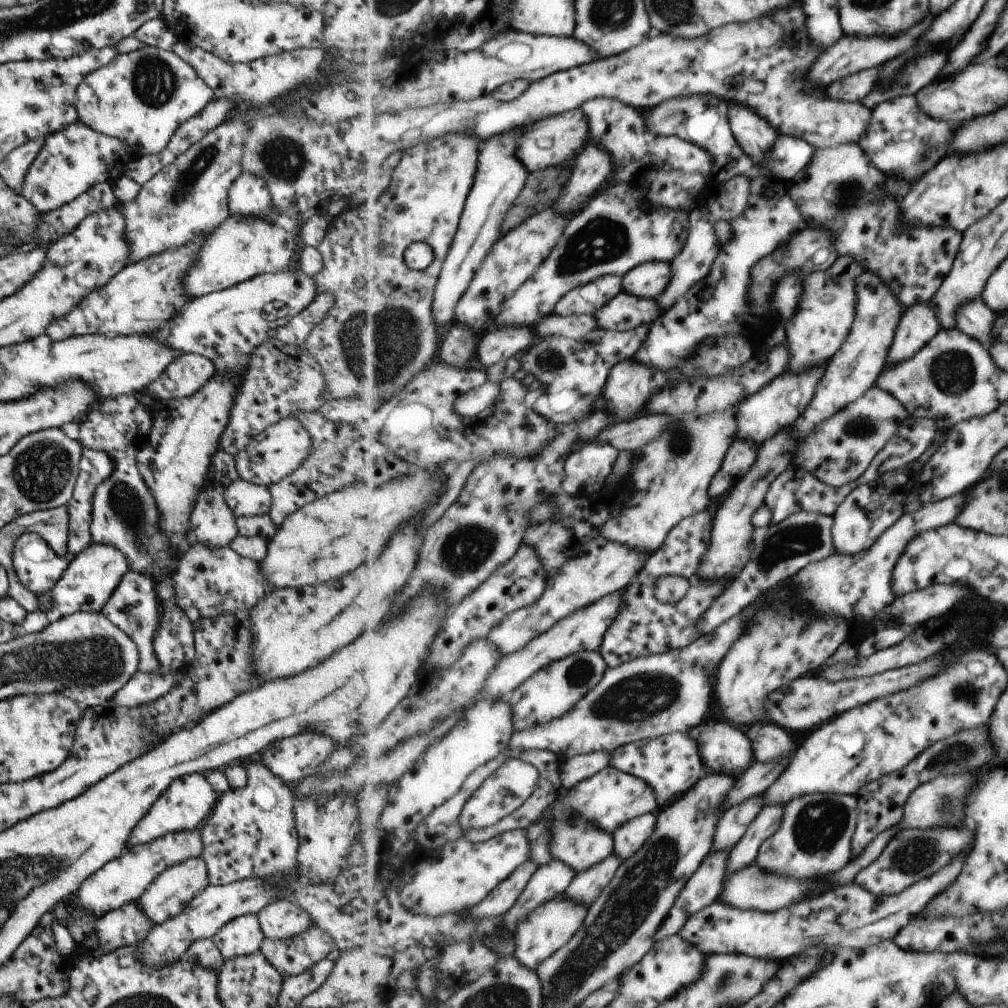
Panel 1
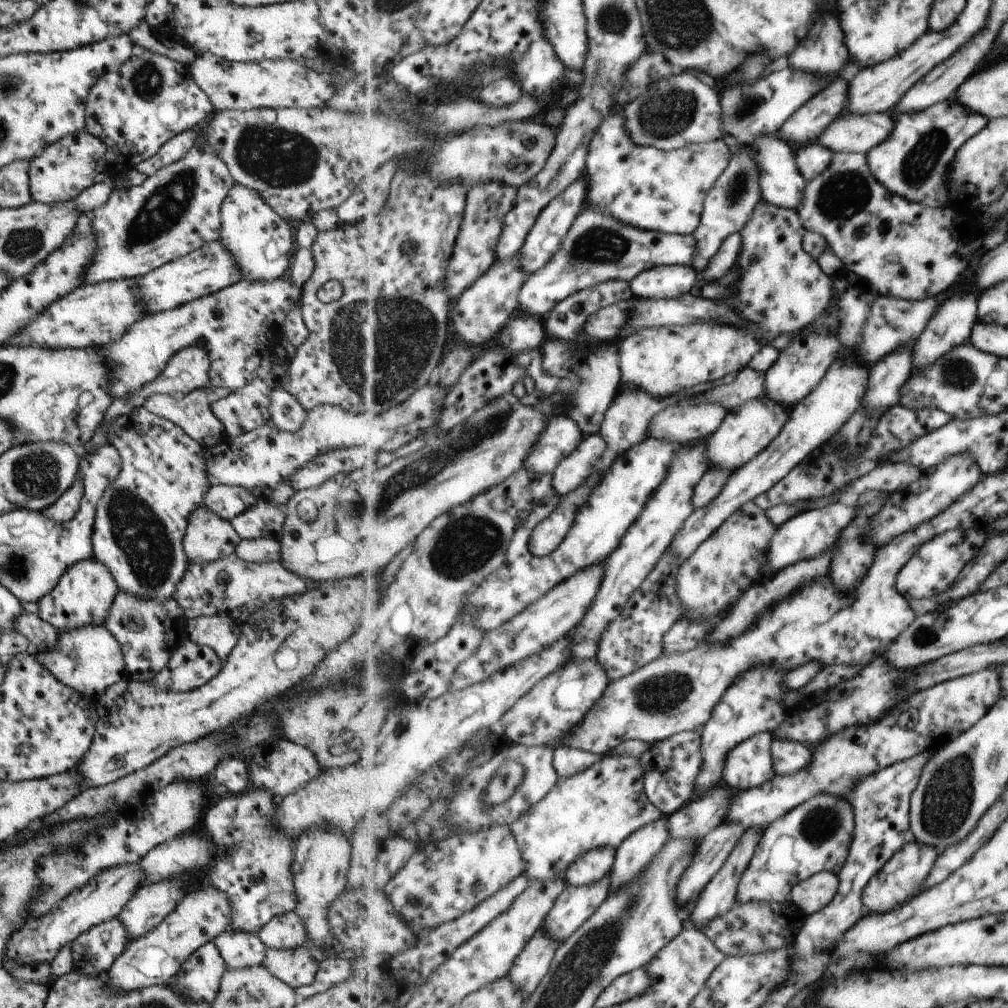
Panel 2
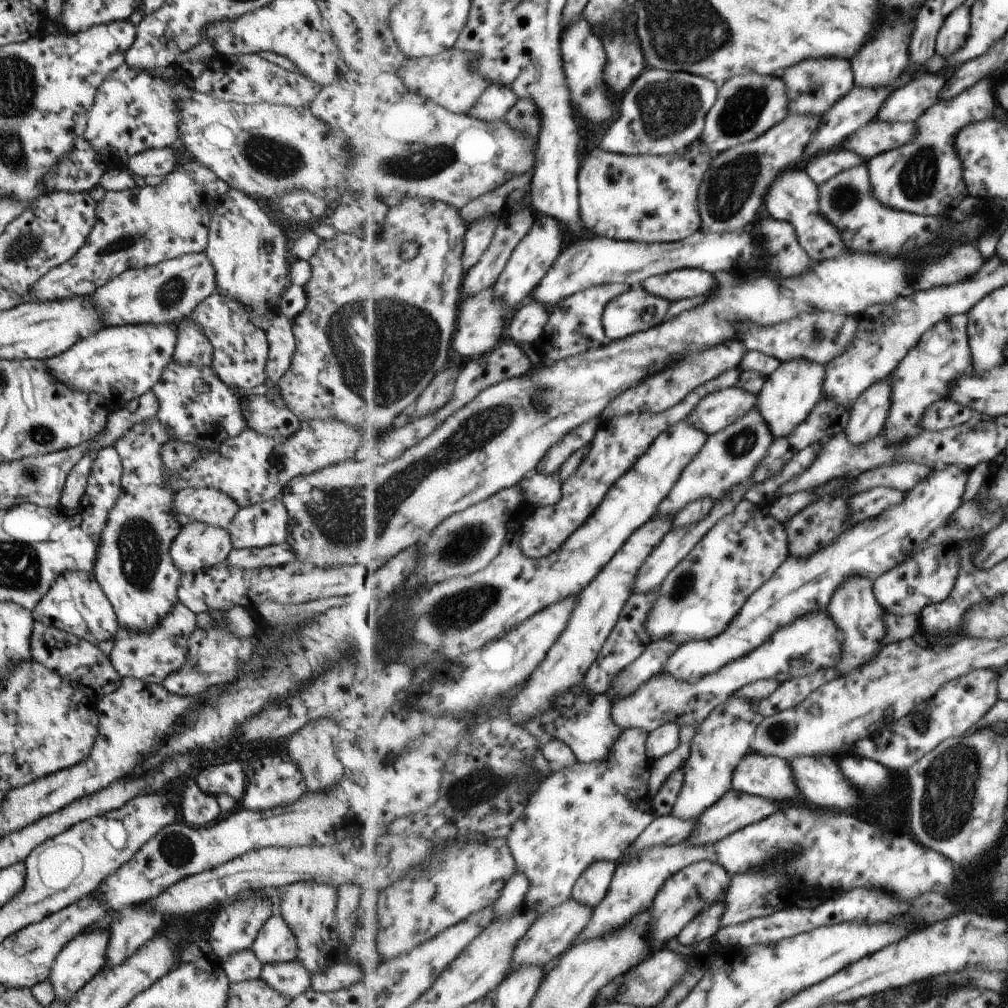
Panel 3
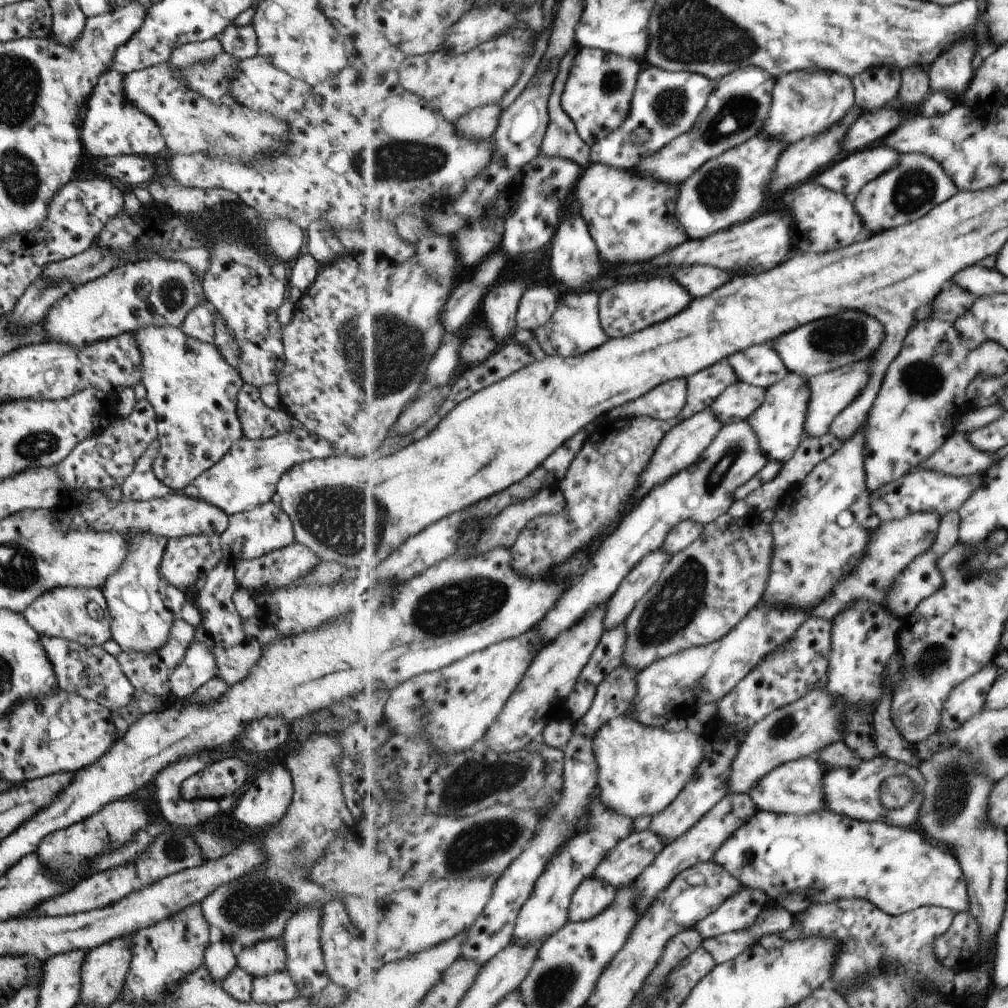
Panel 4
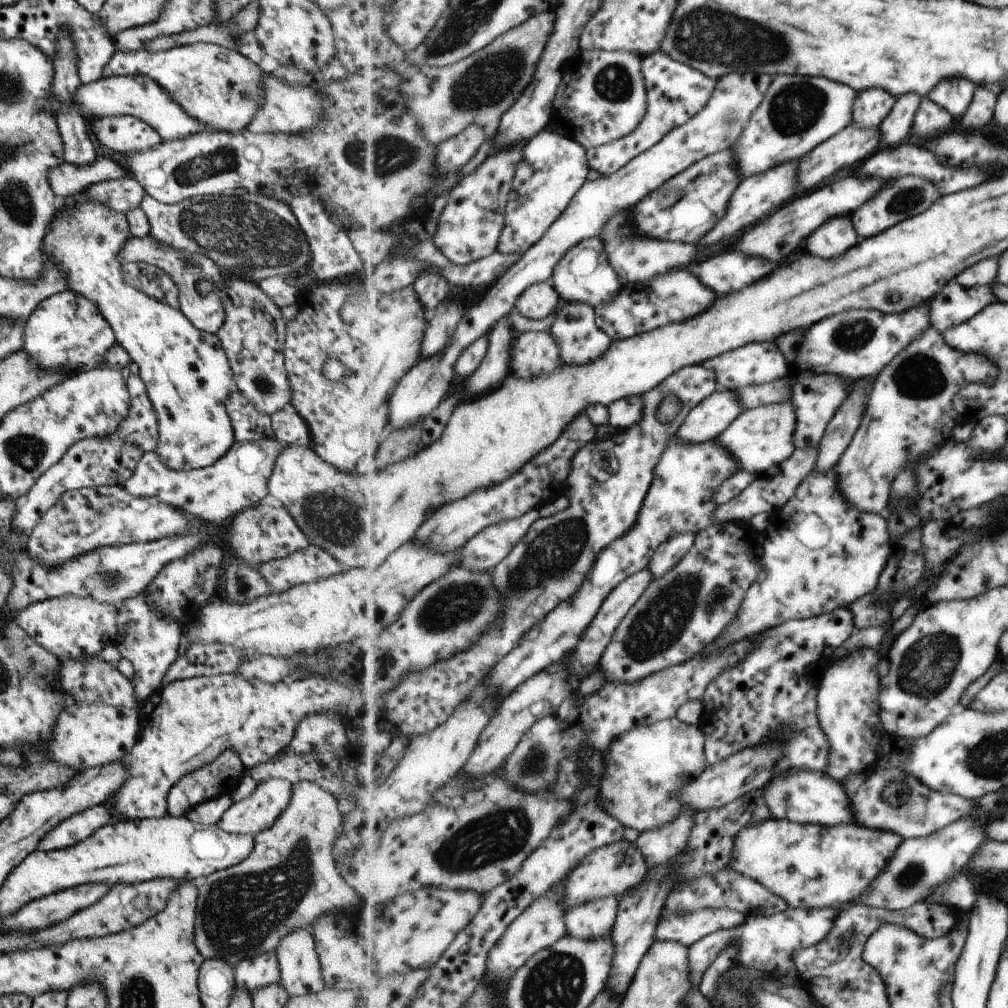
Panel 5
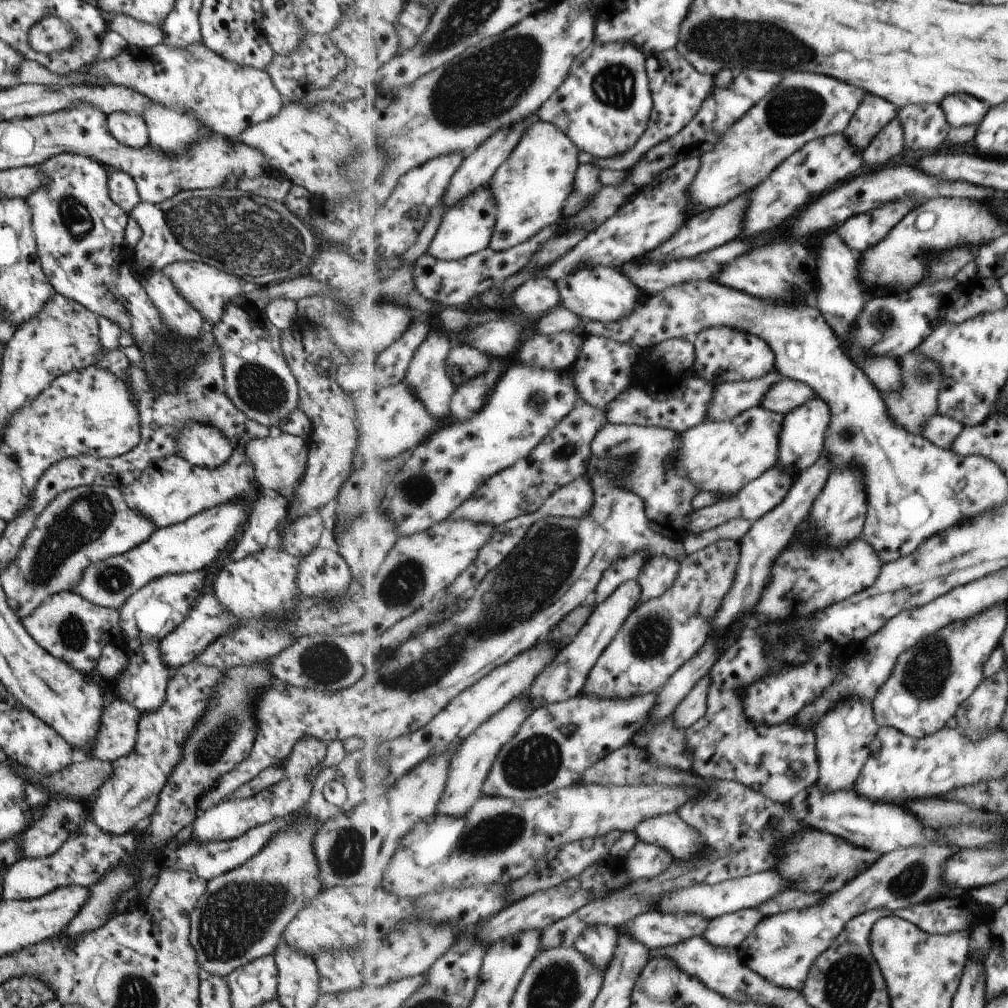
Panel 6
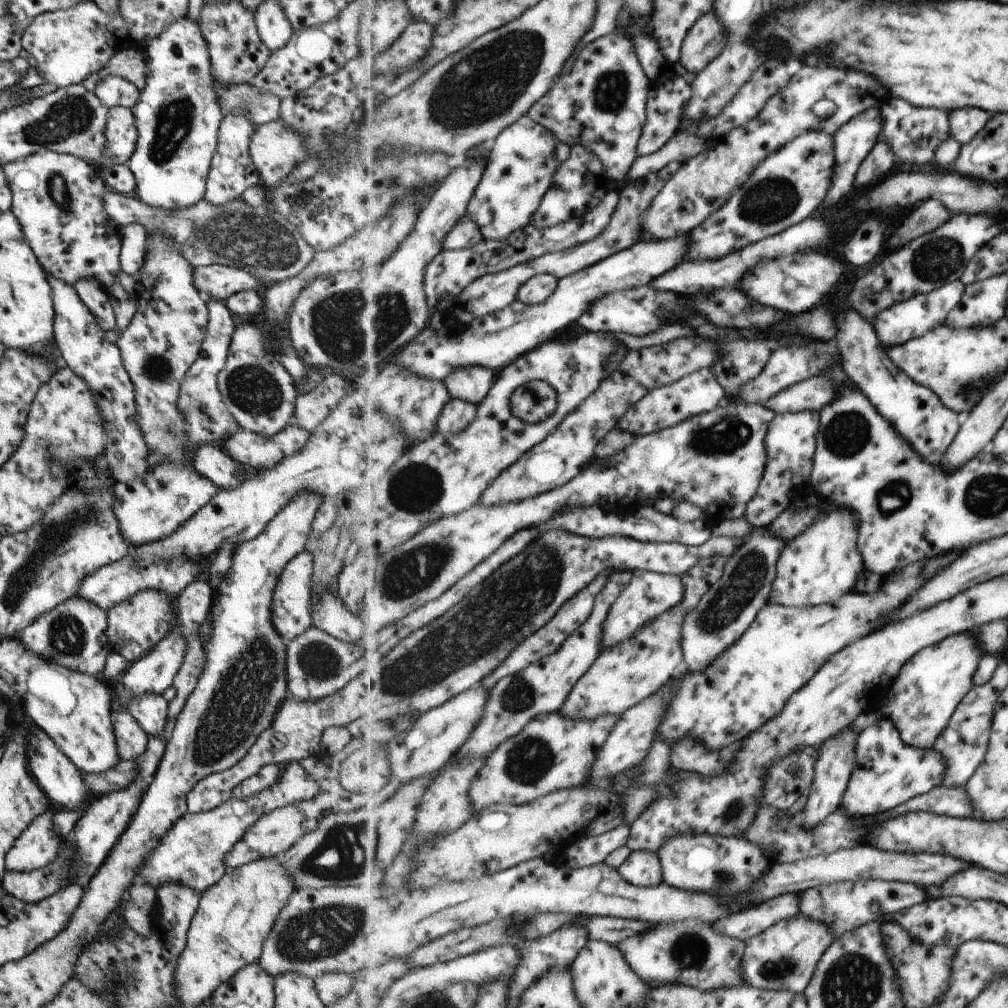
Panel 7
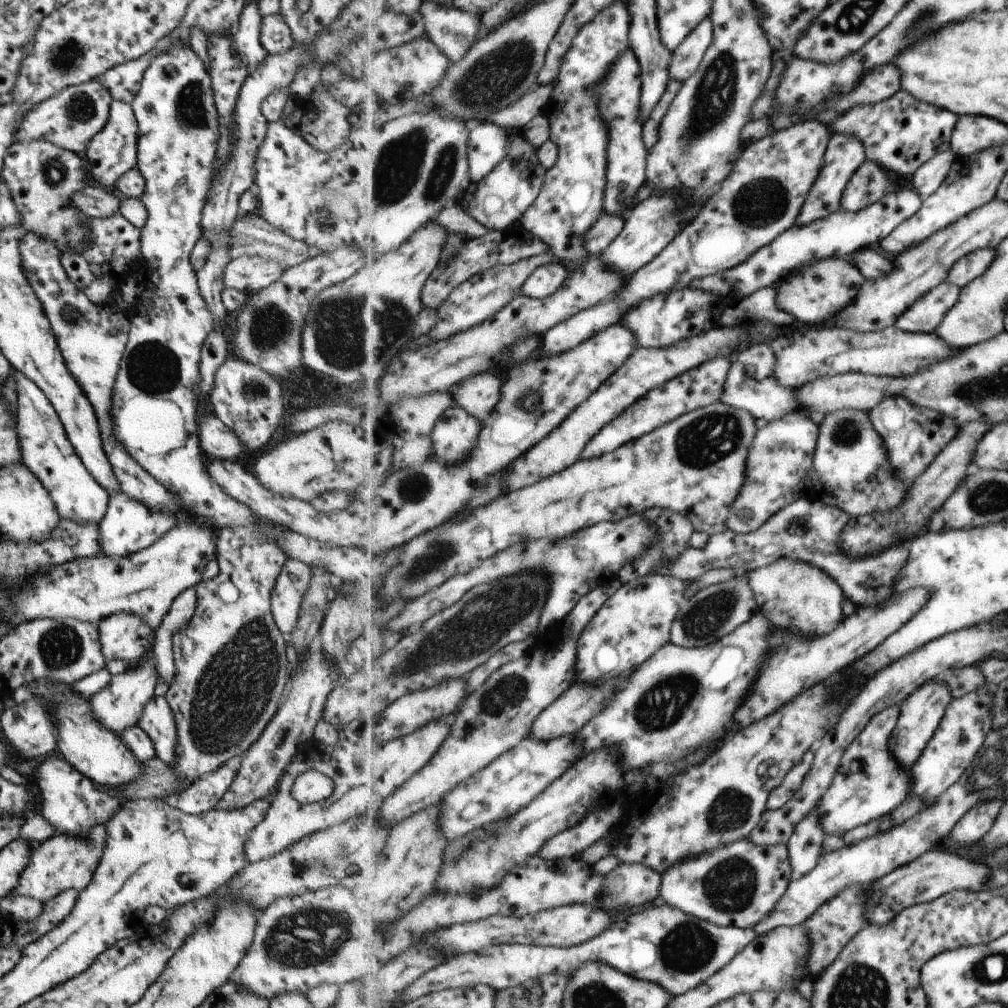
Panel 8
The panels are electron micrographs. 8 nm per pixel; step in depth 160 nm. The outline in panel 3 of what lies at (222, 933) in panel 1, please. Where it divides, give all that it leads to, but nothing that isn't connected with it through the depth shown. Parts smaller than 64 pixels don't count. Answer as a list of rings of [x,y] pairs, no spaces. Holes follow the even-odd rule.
[[[247,949],[229,954],[229,958],[222,962],[222,968],[228,983],[237,984],[259,980],[262,966],[257,962],[257,958],[254,958],[253,952]]]

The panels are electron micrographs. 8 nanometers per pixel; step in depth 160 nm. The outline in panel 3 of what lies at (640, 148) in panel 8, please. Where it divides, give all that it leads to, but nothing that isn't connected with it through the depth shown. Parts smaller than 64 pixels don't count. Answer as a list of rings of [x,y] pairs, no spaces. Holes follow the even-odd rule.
[[[585,18],[579,22],[573,22],[569,30],[563,31],[561,38],[563,54],[565,54],[565,72],[571,84],[573,102],[581,110],[585,118],[589,118],[595,124],[603,124],[613,118],[613,100],[607,92],[607,86],[603,82],[603,66],[607,66],[607,54],[603,50],[603,42],[595,34],[591,34],[591,26]]]

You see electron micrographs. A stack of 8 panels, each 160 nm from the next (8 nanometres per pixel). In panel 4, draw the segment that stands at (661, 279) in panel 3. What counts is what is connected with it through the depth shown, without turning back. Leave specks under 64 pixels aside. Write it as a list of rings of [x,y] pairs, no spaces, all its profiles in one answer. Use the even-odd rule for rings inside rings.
[[[713,266],[680,267],[674,274],[675,276],[672,275],[671,277],[677,278],[677,282],[685,282],[685,286],[689,286],[689,292],[695,298],[715,292],[731,278],[727,272],[713,268]]]

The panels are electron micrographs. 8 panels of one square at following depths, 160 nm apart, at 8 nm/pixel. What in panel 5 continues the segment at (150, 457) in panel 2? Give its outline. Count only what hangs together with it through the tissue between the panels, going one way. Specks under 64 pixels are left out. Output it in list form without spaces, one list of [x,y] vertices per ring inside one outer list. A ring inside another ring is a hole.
[[[143,593],[129,598],[116,608],[115,626],[117,626],[117,636],[113,645],[133,668],[131,674],[131,686],[133,686],[133,696],[137,702],[143,702],[153,694],[164,681],[165,672],[169,670],[171,662],[177,658],[177,648],[179,643],[180,626],[171,618],[163,618],[149,606],[149,602],[143,598]]]

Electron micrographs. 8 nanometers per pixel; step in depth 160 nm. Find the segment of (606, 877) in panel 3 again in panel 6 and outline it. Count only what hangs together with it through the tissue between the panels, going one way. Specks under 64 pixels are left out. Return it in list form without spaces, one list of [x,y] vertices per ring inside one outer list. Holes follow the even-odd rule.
[[[599,924],[587,928],[577,938],[574,947],[606,972],[615,958],[619,937],[620,934],[615,927]]]

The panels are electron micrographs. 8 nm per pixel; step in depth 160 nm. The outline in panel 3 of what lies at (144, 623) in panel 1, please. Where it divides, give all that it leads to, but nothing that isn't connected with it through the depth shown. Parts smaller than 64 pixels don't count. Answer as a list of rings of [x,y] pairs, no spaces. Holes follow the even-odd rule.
[[[179,603],[175,604],[163,620],[147,634],[129,634],[127,630],[118,627],[112,638],[113,648],[108,655],[113,671],[117,672],[120,678],[135,678],[147,685],[161,684],[165,676],[179,670],[185,662],[187,640],[194,627],[195,615]]]

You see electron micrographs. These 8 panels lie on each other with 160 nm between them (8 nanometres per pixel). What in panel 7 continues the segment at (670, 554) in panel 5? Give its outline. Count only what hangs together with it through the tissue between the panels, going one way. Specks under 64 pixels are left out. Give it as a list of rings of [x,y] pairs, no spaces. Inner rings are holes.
[[[650,570],[633,572],[632,581],[627,590],[621,593],[610,610],[605,623],[603,649],[614,647],[638,634],[638,630],[647,623],[653,622],[666,610],[673,609],[684,597],[684,582],[681,575],[659,574]]]

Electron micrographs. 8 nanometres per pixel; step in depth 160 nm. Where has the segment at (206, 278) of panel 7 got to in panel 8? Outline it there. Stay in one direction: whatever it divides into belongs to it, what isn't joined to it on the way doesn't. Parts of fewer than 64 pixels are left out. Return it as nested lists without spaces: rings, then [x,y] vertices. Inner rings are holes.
[[[242,256],[227,261],[221,282],[224,288],[248,295],[275,282],[284,270],[278,262],[258,256]]]

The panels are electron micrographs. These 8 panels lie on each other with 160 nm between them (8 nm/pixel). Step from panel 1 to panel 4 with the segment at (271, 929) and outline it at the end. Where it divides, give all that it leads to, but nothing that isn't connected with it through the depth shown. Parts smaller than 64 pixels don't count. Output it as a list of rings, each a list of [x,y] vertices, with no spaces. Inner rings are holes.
[[[281,938],[263,940],[247,946],[235,956],[236,967],[245,970],[251,978],[261,978],[284,971],[285,950]]]

